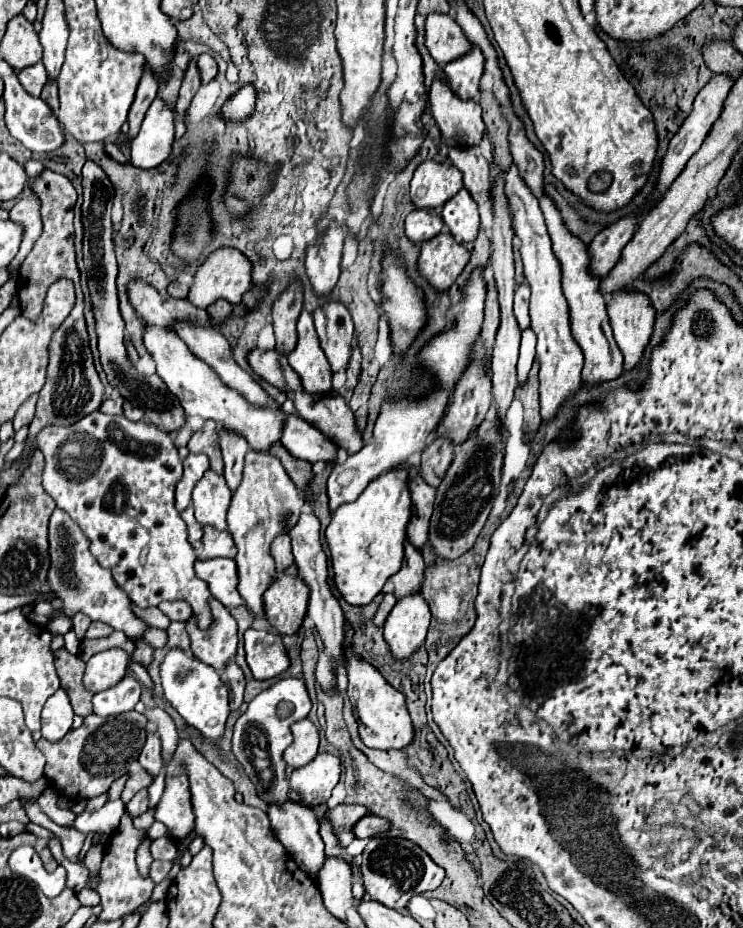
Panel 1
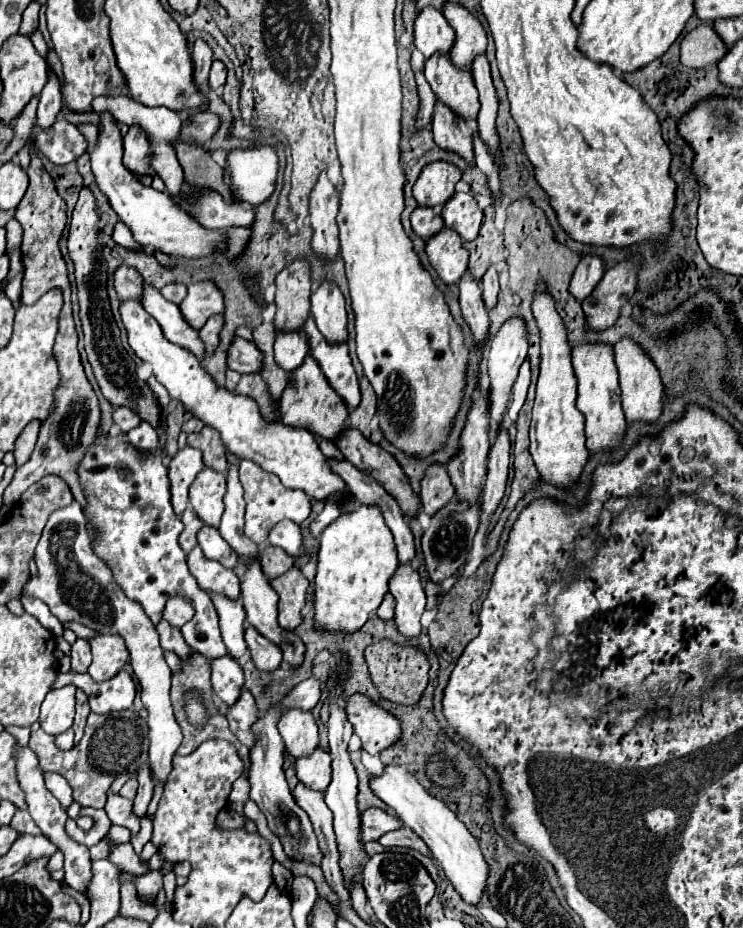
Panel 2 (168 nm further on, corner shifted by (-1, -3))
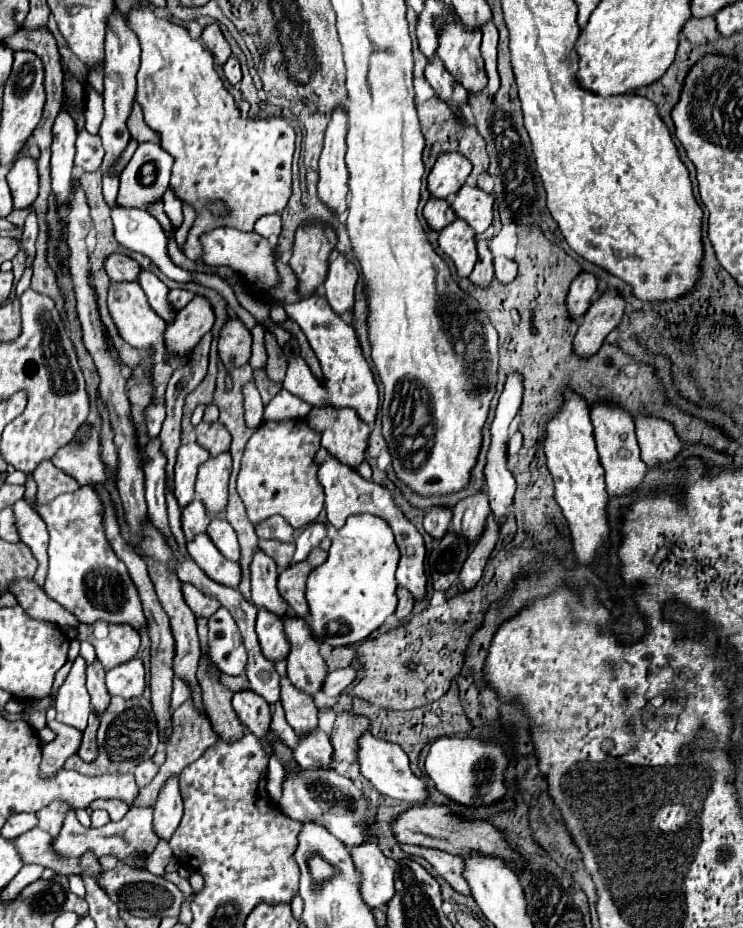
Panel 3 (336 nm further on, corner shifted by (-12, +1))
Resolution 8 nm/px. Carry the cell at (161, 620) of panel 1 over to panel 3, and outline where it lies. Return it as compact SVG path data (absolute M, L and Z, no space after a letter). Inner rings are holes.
M221 674L221 684L227 686L229 690L233 690L233 692L245 692L245 688L249 690L249 680L247 680L245 674L239 674L239 676Z

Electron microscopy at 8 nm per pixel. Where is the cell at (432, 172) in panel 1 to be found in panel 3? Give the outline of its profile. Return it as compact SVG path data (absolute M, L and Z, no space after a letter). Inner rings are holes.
M457 152L441 154L427 176L431 196L451 200L457 194L457 190L465 184L469 174L471 174L471 162L465 156Z

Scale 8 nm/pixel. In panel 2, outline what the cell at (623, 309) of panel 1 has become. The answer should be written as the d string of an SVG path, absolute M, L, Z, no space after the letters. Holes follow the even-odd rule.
M622 338L614 346L616 352L616 364L620 372L620 388L622 388L622 408L626 414L626 420L646 420L654 422L662 412L662 378L660 372L652 360L652 356L632 338Z

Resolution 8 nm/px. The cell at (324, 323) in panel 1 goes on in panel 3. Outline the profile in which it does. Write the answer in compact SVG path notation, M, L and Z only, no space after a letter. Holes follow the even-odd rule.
M339 254L329 264L327 280L325 280L325 298L337 314L345 314L353 308L353 294L359 280L359 272L355 264L351 264L343 254Z

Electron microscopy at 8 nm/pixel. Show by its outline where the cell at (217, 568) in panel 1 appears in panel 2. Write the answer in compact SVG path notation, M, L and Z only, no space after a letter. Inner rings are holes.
M198 546L188 554L188 568L190 574L196 578L198 586L208 594L222 594L230 600L238 600L240 580L234 574L234 570L224 568L220 562L204 558Z

